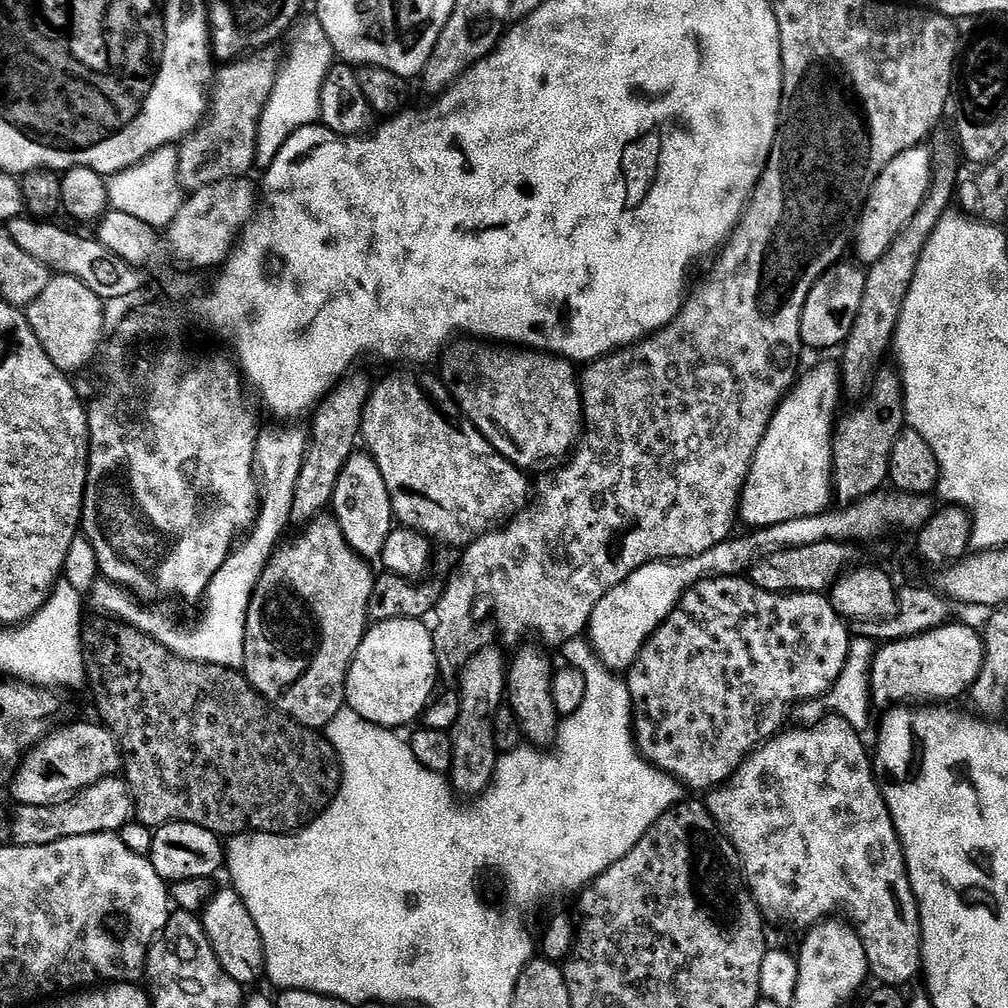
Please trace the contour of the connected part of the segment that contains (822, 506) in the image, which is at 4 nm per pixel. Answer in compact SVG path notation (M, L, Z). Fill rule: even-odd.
M832 364L806 372L775 411L757 448L752 480L761 486L747 489L738 508L741 523L743 520L749 529L769 528L816 515L833 505L834 426L842 394L842 374Z

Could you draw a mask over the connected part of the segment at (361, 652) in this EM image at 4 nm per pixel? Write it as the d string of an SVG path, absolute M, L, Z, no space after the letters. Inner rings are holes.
M395 619L369 627L349 666L347 707L371 723L393 730L421 717L430 704L428 695L436 688L438 659L433 633L424 623L423 619Z

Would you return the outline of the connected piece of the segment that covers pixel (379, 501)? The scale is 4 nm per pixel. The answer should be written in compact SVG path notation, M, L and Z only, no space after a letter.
M355 452L339 474L334 499L332 501L332 510L335 519L339 522L344 540L347 541L348 545L352 548L348 556L352 556L357 552L366 558L373 558L372 556L374 556L374 558L379 557L387 538L394 529L395 519L391 502L391 492L383 467L381 470L379 464L372 457L362 454L362 452Z

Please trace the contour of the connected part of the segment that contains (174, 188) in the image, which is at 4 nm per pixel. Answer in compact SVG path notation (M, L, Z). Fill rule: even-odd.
M164 146L147 160L126 169L119 175L107 179L108 200L111 209L116 212L133 215L157 230L164 230L167 224L177 223L176 215L182 209L186 199L186 189L180 182L181 173L176 170L180 156L171 147Z

